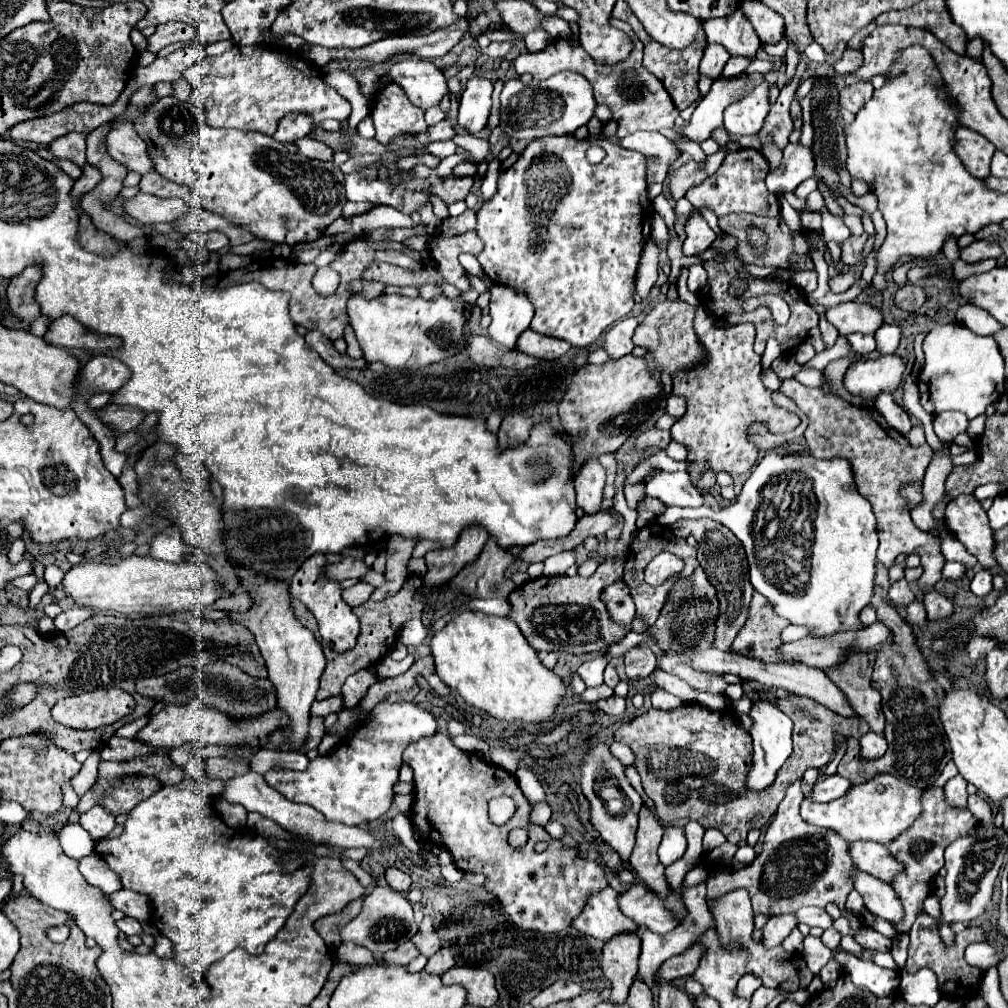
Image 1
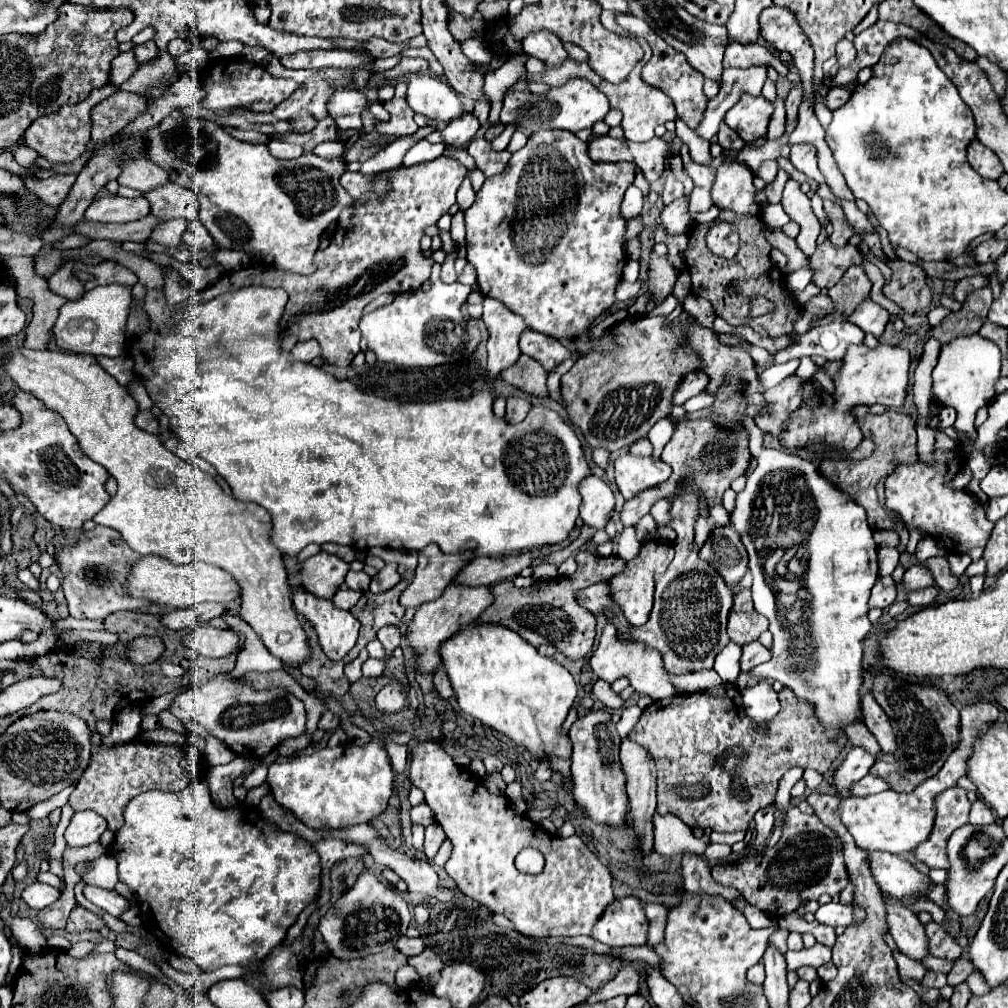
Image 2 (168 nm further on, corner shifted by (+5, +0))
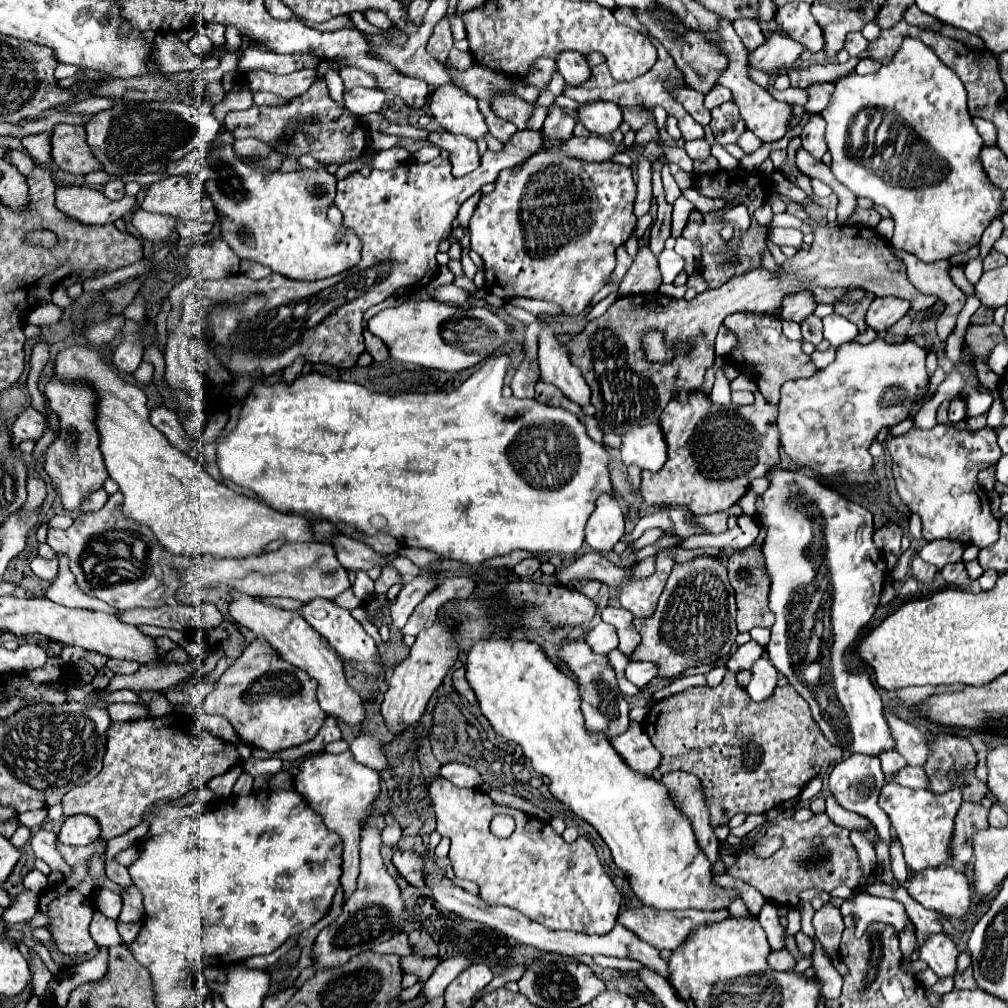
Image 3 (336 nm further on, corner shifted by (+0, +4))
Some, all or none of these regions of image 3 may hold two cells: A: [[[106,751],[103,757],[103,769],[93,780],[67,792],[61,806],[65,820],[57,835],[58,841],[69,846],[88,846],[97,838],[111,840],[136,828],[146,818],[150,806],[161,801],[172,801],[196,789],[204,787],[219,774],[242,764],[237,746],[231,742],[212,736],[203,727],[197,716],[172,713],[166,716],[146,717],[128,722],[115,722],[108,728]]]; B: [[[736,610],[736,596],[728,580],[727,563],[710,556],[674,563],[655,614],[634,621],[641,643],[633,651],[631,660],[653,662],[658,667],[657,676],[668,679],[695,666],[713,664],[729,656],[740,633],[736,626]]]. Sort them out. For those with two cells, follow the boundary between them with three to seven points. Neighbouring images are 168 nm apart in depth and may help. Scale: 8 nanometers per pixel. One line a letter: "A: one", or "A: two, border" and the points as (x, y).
A: two, border (65, 817), (79, 813), (92, 817), (98, 825), (100, 836)
B: one

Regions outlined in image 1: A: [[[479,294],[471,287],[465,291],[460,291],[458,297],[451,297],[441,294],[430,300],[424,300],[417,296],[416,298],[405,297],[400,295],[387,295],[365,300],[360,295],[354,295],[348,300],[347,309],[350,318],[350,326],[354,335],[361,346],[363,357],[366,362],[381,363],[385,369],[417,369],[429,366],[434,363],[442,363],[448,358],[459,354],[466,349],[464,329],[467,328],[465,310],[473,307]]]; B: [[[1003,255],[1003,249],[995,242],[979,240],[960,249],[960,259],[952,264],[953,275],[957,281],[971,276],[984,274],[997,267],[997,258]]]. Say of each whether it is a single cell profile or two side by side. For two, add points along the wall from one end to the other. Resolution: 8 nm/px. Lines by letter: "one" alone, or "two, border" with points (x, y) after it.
A: one
B: two, border (960, 259), (971, 263), (986, 258), (996, 259)

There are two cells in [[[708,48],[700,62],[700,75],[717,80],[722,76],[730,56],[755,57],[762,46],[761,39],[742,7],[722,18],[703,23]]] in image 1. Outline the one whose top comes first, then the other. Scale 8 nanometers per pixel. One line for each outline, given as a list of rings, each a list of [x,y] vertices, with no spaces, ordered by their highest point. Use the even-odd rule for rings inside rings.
[[[742,7],[722,18],[709,19],[703,23],[708,43],[720,44],[730,56],[755,57],[762,46],[761,39]]]
[[[708,43],[708,48],[704,49],[704,56],[700,62],[700,75],[708,76],[711,80],[719,79],[729,58],[729,52],[724,46]]]

